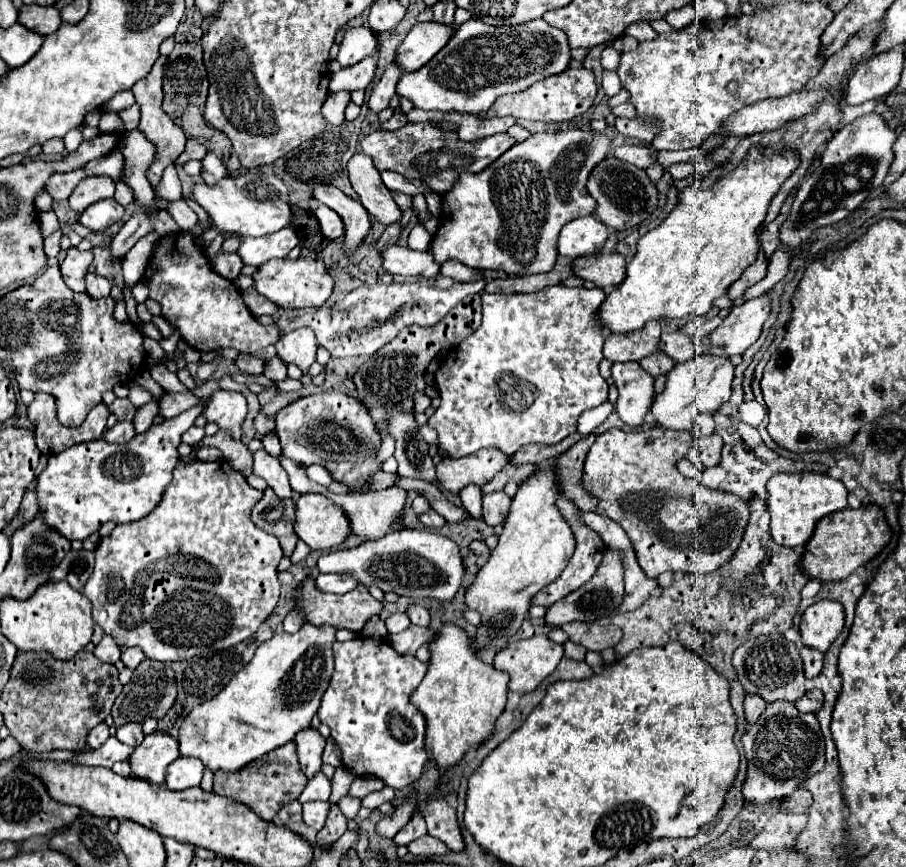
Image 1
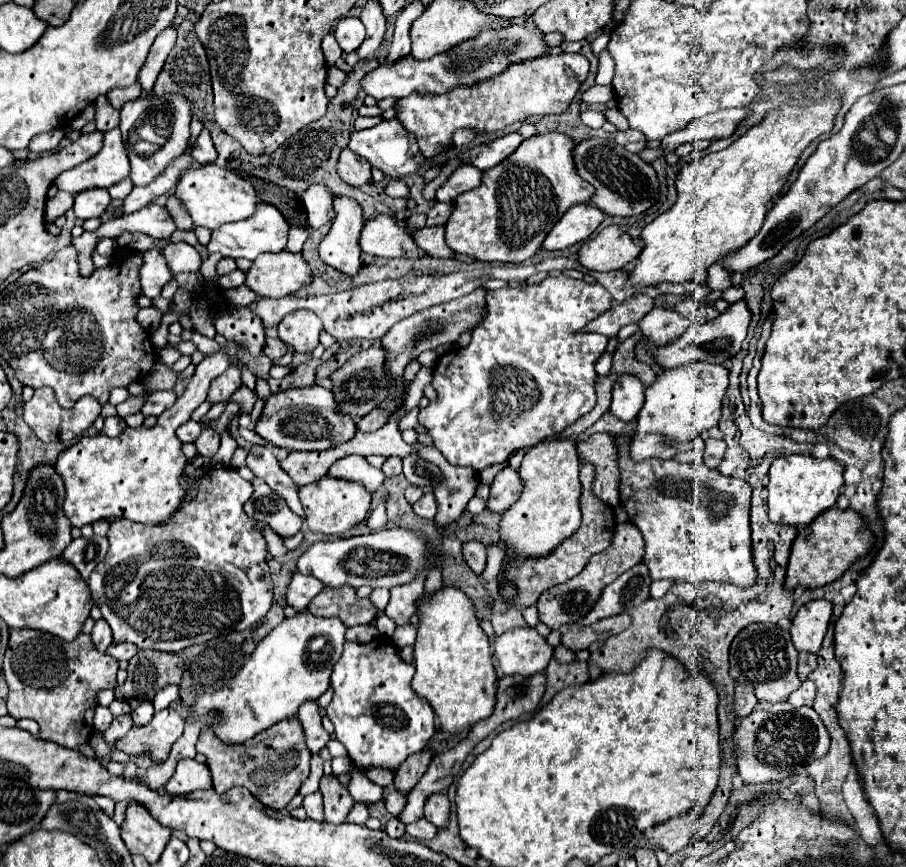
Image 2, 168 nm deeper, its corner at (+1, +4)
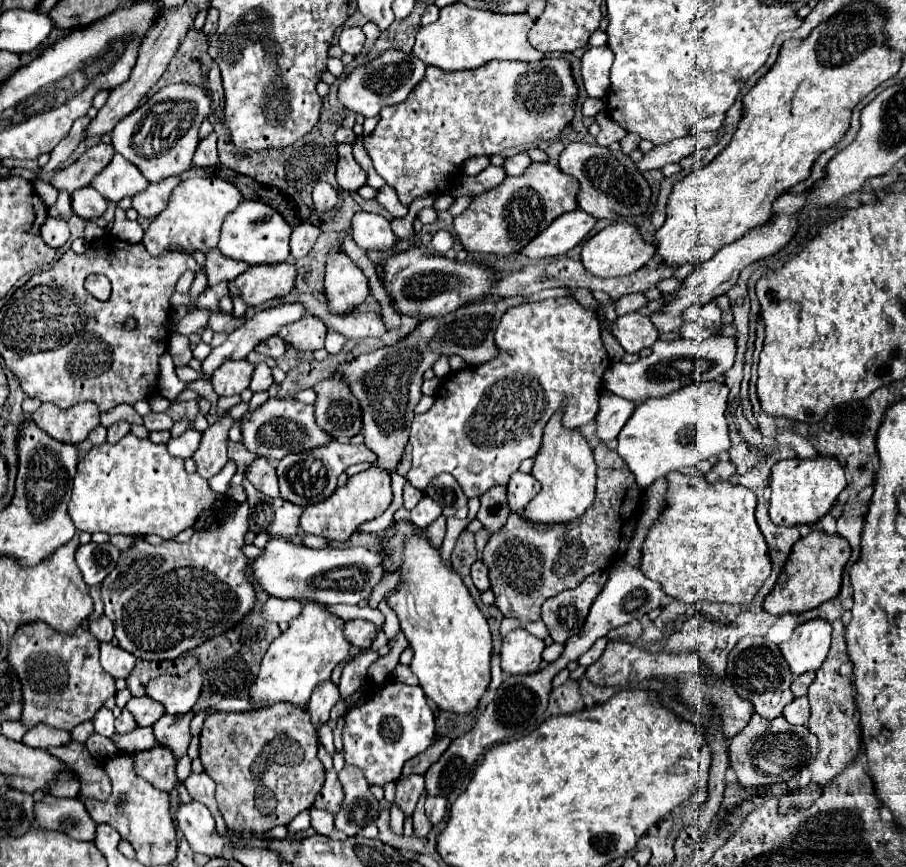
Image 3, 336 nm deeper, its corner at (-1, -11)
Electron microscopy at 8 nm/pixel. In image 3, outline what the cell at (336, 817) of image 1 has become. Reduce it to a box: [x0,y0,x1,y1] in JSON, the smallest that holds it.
[314,771,344,815]

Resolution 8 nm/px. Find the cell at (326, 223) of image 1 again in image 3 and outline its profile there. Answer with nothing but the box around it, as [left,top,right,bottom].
[312,183,338,219]

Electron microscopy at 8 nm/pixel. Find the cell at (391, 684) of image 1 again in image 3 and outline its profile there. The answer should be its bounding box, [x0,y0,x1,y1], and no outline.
[344,679,434,785]

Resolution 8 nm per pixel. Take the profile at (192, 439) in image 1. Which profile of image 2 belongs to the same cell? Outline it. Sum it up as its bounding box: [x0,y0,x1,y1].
[176,420,202,442]

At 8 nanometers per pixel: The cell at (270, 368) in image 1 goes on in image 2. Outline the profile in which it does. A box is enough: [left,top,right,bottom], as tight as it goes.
[262,338,288,360]

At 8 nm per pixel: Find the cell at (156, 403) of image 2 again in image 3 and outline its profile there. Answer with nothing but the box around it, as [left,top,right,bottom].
[144,411,174,431]

